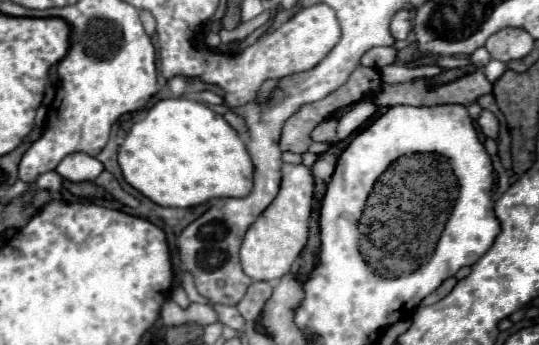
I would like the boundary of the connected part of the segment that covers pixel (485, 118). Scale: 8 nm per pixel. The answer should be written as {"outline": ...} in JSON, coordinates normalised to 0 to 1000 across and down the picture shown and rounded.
{"outline":[[[896,319],[892,330],[889,330],[889,348],[885,348],[885,359],[889,359],[889,371],[892,371],[892,383],[900,388],[900,394],[907,394],[907,400],[922,400],[922,377],[926,377],[926,354],[922,354],[922,342],[915,336],[915,325],[907,325],[907,319]]]}

